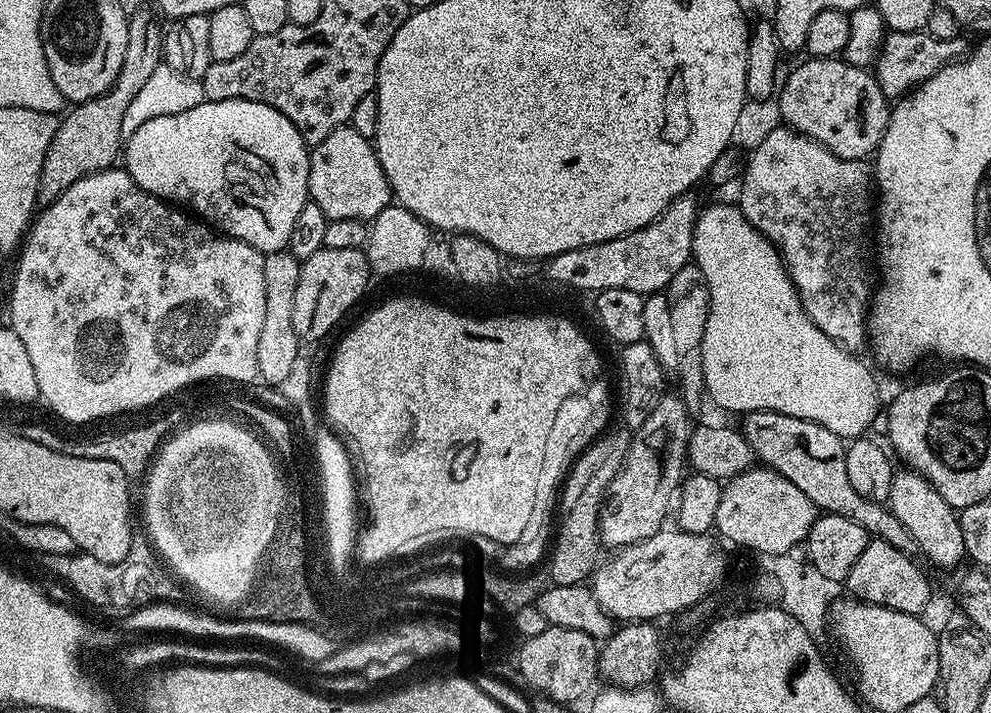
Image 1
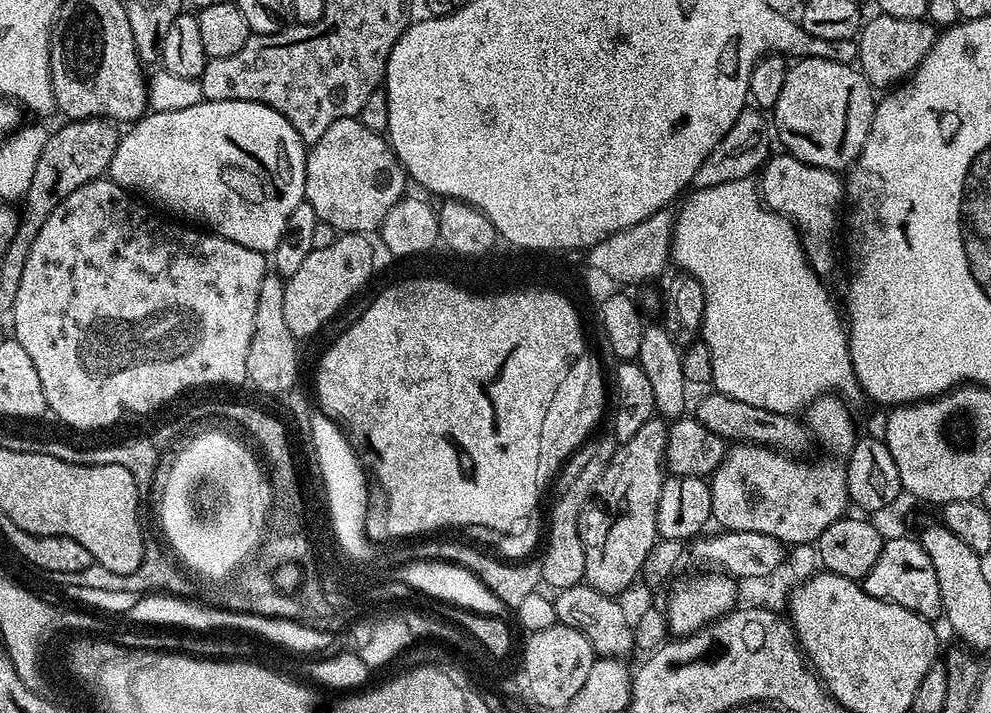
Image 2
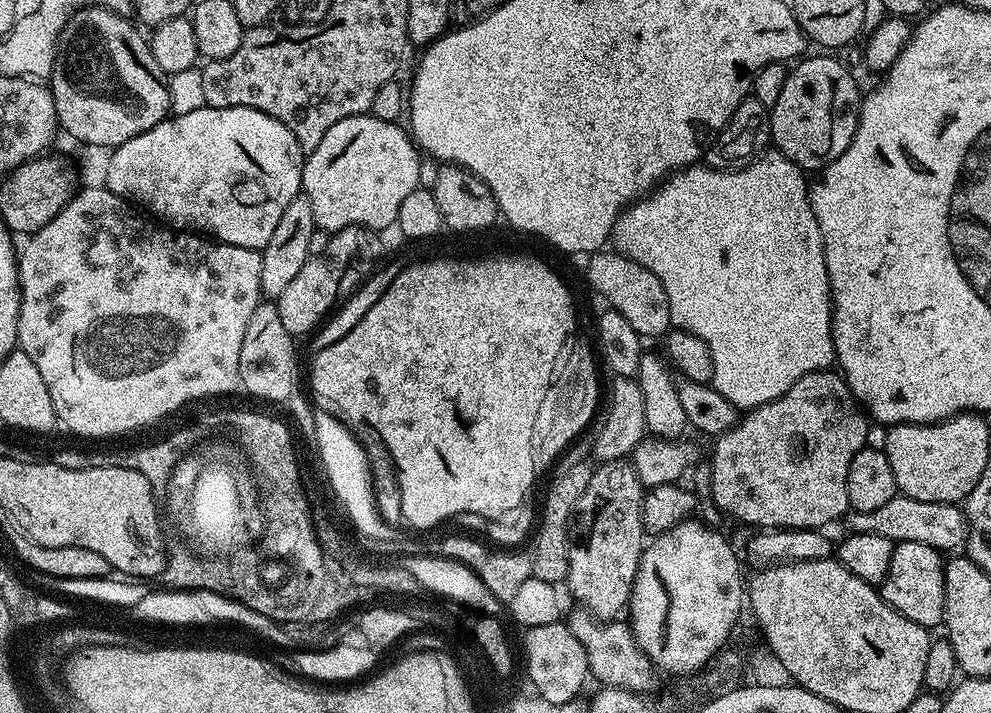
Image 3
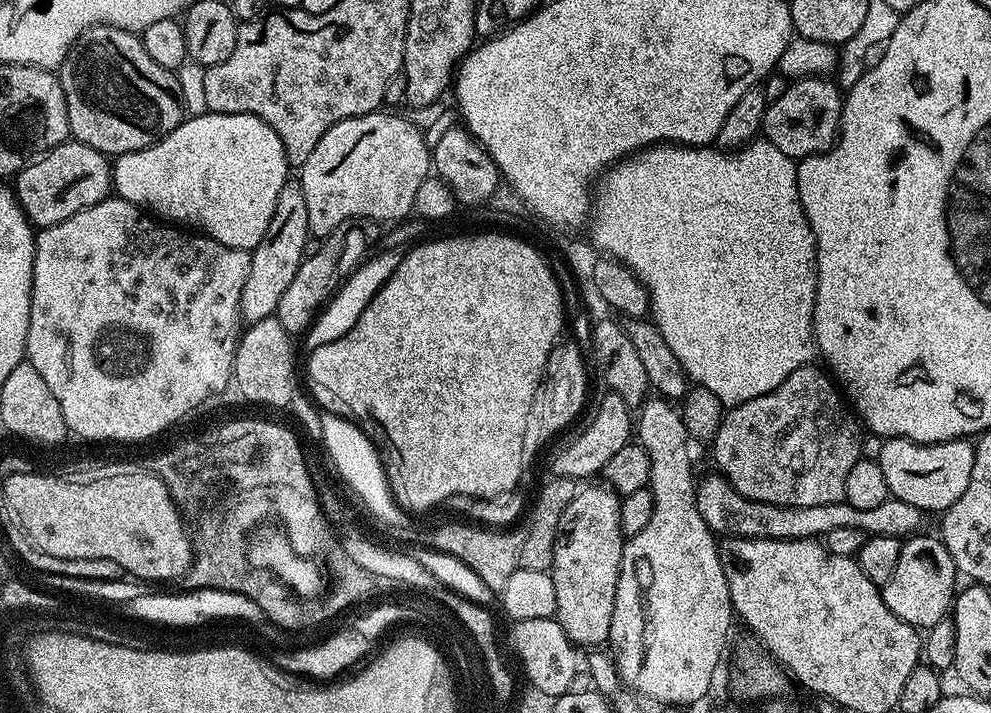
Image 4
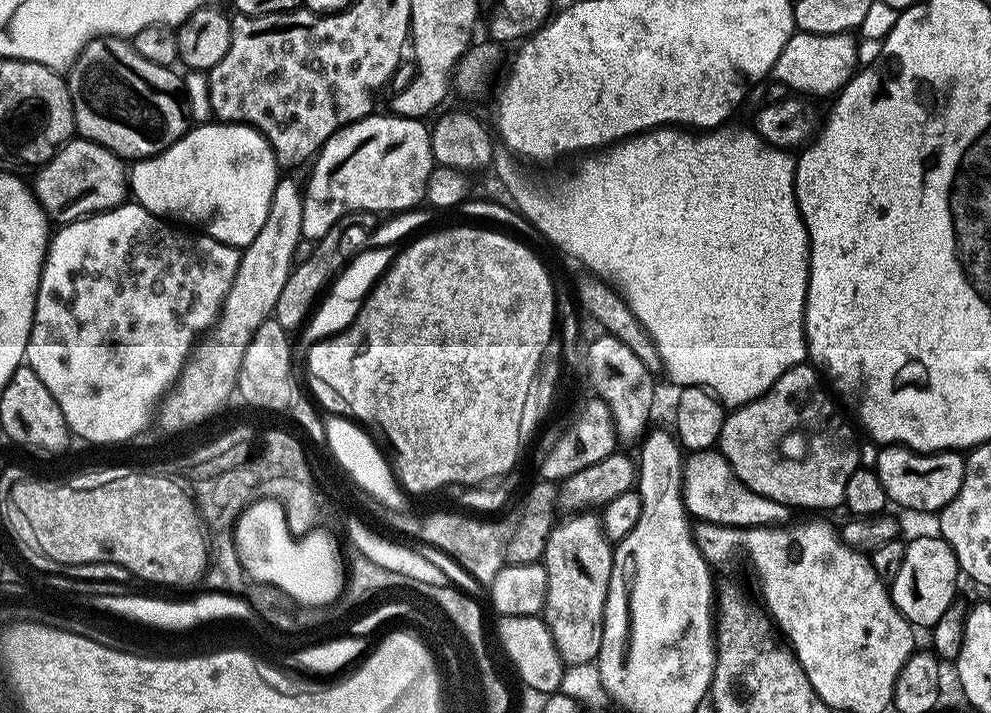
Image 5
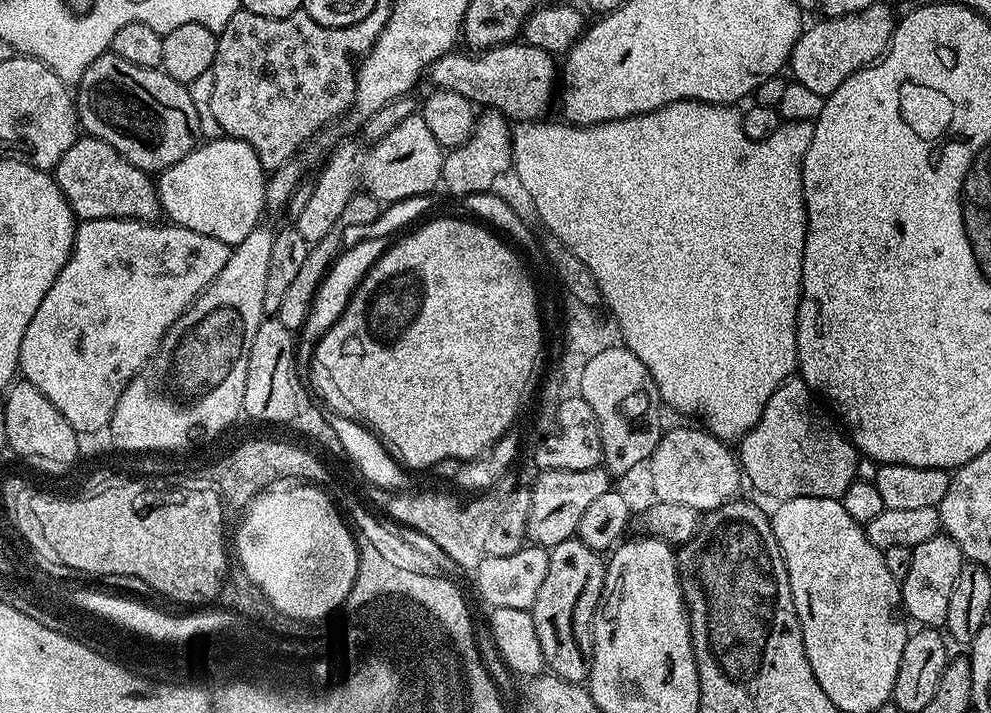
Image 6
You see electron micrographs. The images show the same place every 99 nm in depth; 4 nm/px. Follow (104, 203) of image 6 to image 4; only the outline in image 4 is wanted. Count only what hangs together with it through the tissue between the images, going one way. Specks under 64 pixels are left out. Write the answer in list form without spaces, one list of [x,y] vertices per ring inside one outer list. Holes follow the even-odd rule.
[[[69,139],[43,156],[27,163],[15,173],[14,191],[28,223],[37,229],[49,228],[98,202],[109,199],[113,191],[109,157],[90,146]]]

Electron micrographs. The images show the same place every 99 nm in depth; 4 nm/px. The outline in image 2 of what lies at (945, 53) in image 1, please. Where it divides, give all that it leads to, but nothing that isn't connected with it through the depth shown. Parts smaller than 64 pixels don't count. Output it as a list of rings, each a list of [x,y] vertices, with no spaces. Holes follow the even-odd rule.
[[[876,14],[872,21],[865,23],[858,33],[858,67],[868,79],[873,89],[891,90],[903,85],[916,67],[930,54],[934,46],[938,29],[927,19],[911,20]]]

